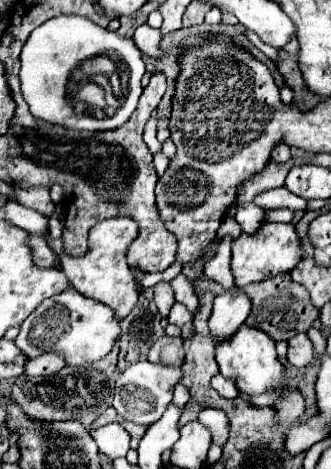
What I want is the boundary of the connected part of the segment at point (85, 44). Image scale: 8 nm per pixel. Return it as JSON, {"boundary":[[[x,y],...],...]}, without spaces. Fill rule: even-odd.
{"boundary":[[[57,16],[57,18],[47,20],[45,24],[41,24],[39,28],[35,28],[31,32],[31,36],[21,52],[19,78],[21,78],[23,98],[29,104],[29,112],[35,118],[45,120],[49,124],[63,126],[67,130],[107,132],[107,130],[121,128],[131,118],[133,110],[137,108],[137,100],[143,92],[143,86],[141,86],[143,74],[145,74],[143,54],[139,52],[139,48],[135,46],[135,42],[131,38],[123,38],[117,32],[101,28],[83,16]],[[105,52],[115,52],[117,56],[121,56],[121,60],[127,66],[127,74],[129,74],[129,92],[125,96],[125,104],[121,104],[119,112],[113,114],[111,118],[107,118],[107,116],[99,118],[95,114],[95,108],[85,108],[85,110],[77,112],[75,106],[71,106],[71,102],[67,98],[67,84],[69,84],[71,72],[75,68],[79,68],[83,64],[83,60],[101,56]]]}

